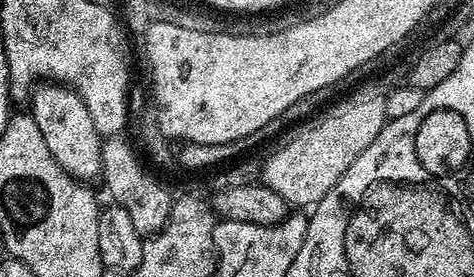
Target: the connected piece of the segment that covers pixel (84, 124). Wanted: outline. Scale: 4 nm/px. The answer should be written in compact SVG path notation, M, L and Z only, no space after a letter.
M43 84L30 95L30 102L29 113L32 118L37 120L37 124L41 128L41 136L45 136L45 144L49 147L49 152L53 152L57 164L61 164L61 168L65 172L69 172L72 178L84 184L94 183L94 178L96 181L103 173L104 139L97 132L97 128L93 124L93 116L89 116L89 108L81 100L79 93L63 84Z

